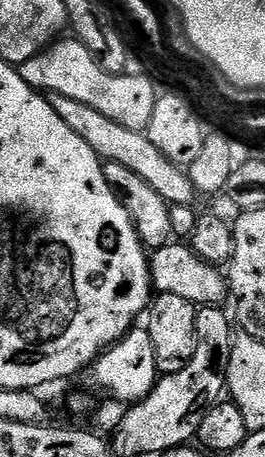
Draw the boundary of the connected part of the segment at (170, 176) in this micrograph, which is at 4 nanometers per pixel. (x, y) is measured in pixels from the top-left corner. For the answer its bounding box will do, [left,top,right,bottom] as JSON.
[47,93,195,205]

